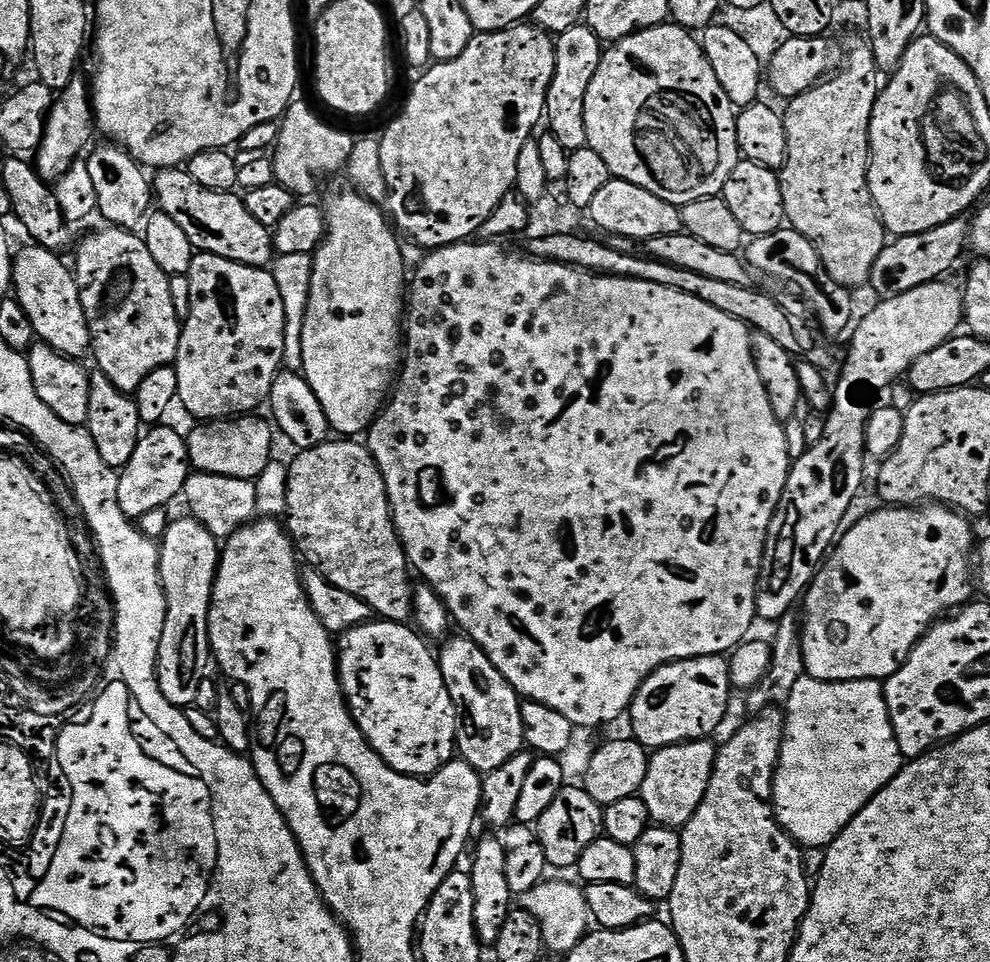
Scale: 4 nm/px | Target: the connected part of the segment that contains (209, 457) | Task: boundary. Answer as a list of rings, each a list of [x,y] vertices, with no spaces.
[[[245,414],[241,417],[205,421],[195,425],[196,428],[186,436],[189,465],[198,472],[255,480],[274,456],[273,425],[266,418],[265,421],[259,416]]]

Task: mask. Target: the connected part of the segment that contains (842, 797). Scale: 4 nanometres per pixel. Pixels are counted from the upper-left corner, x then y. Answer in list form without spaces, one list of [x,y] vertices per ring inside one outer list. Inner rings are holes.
[[[805,674],[802,678],[798,678],[798,682],[794,685],[794,690],[790,694],[786,711],[784,712],[784,737],[780,747],[780,757],[776,763],[776,773],[772,779],[772,809],[776,811],[776,821],[779,822],[784,833],[790,839],[796,841],[801,849],[808,847],[827,849],[829,844],[836,841],[838,834],[842,834],[845,826],[900,773],[900,769],[904,767],[905,763],[906,757],[898,746],[898,738],[894,734],[894,726],[890,722],[890,714],[884,697],[884,685],[881,681],[839,680],[838,682],[830,682],[829,680],[819,680]]]

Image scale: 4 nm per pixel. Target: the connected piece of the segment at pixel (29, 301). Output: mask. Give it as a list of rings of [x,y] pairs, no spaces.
[[[29,246],[15,253],[12,261],[12,288],[14,298],[26,310],[36,331],[37,341],[49,344],[63,356],[84,358],[92,347],[90,326],[86,322],[86,310],[82,310],[82,298],[78,294],[76,278],[71,267],[59,260],[55,251],[39,246]]]

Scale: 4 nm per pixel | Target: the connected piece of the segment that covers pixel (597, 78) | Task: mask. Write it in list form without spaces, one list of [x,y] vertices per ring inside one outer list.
[[[665,22],[615,41],[609,47],[612,49],[609,52],[607,49],[601,55],[598,71],[595,72],[594,78],[590,78],[590,90],[586,90],[588,147],[594,150],[594,154],[599,154],[604,159],[606,166],[610,166],[615,179],[634,182],[634,186],[642,186],[642,190],[650,190],[650,194],[658,194],[658,198],[677,206],[683,206],[702,198],[720,196],[734,170],[734,166],[742,159],[738,146],[738,134],[736,133],[738,109],[736,105],[730,102],[730,98],[726,98],[726,90],[722,90],[722,82],[718,82],[718,74],[714,74],[714,66],[710,66],[710,62],[706,58],[703,43],[697,37],[695,40],[692,36],[695,35],[689,29],[681,28],[675,22]]]

